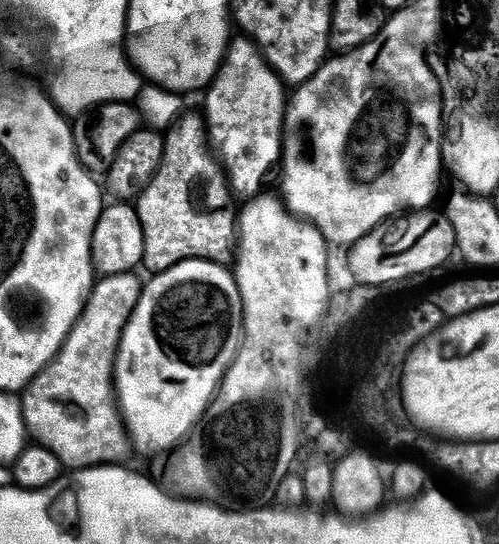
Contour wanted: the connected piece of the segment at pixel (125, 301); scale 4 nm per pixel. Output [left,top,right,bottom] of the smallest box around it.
[20,273,143,471]

